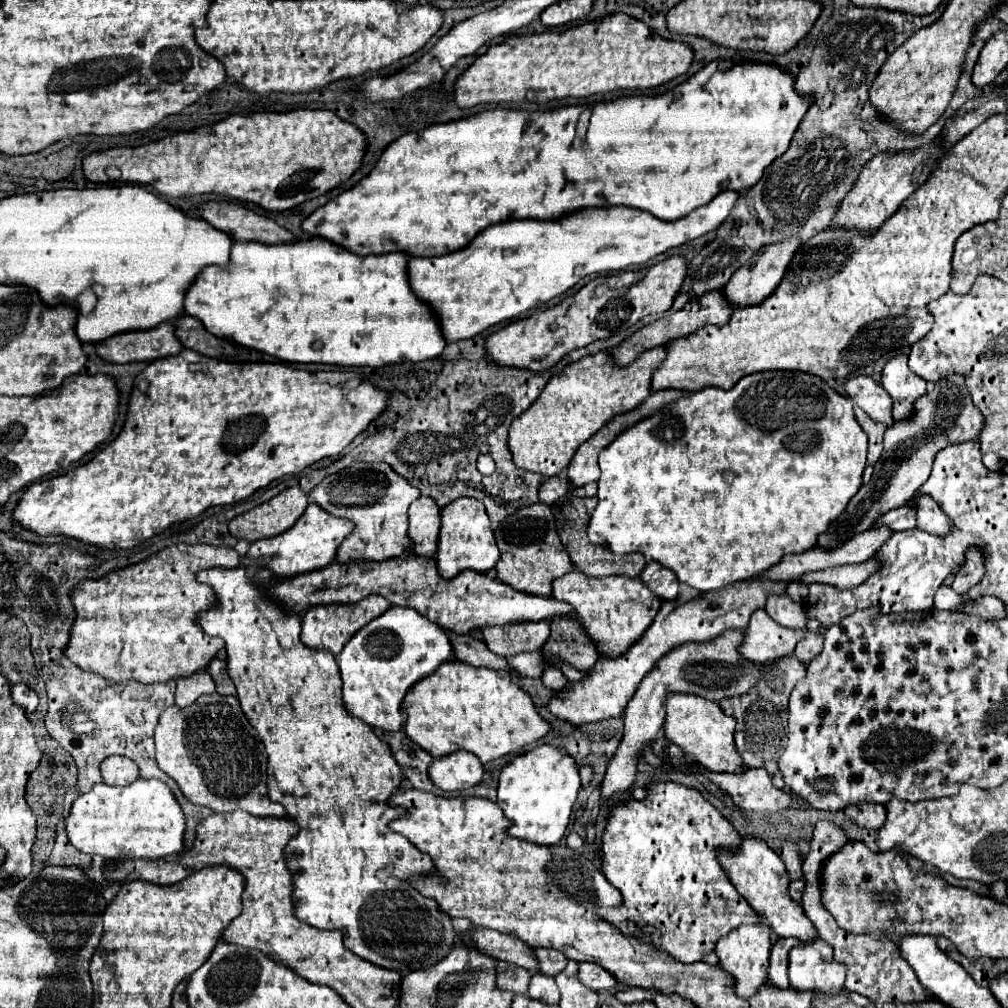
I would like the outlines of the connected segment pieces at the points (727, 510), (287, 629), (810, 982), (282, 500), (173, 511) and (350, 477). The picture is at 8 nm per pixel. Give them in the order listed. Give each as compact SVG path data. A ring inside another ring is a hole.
M763 371L745 375L729 391L719 387L705 387L697 393L679 397L677 401L661 407L653 415L641 419L639 423L621 431L613 443L609 443L599 455L601 477L599 485L599 503L591 515L587 535L591 543L607 543L613 553L643 553L649 561L659 561L663 567L671 569L679 583L695 587L699 591L721 589L737 581L753 579L759 573L773 567L787 553L803 553L817 543L817 537L829 529L829 525L845 511L849 499L861 487L861 475L867 467L867 439L853 415L853 403L833 391L823 379L801 373L801 371Z
M235 567L235 569L207 569L207 571L199 571L197 573L197 581L207 583L213 587L215 591L215 605L209 611L201 611L197 615L197 625L213 637L221 637L225 641L225 649L227 649L227 673L233 679L235 687L237 687L237 699L241 703L241 709L245 713L245 717L249 719L249 723L257 729L259 739L263 741L265 749L267 749L267 757L269 757L269 765L267 765L267 787L269 787L269 797L277 803L281 803L287 809L287 815L299 823L301 831L297 837L293 837L287 843L285 855L287 855L287 867L289 871L293 871L293 899L295 899L295 915L297 919L303 919L305 923L317 927L317 929L339 929L343 933L343 941L345 947L359 955L365 961L371 961L379 967L385 969L393 969L401 975L407 975L415 969L423 969L425 965L435 965L441 959L445 959L449 955L449 951L455 945L457 939L457 931L453 929L451 917L441 911L439 903L423 897L413 885L411 879L415 875L437 875L437 869L433 867L433 861L429 859L429 855L421 853L409 839L405 839L403 835L391 831L389 823L393 819L397 819L397 815L401 817L405 813L403 807L391 807L389 805L389 797L395 793L395 789L401 785L401 781L405 779L405 775L401 773L401 767L397 765L397 761L393 759L393 753L389 751L389 745L385 741L381 741L373 729L367 723L361 723L361 719L353 719L347 711L345 711L345 703L341 699L341 677L339 677L339 667L335 661L335 655L329 651L317 651L311 649L307 645L301 643L299 639L299 629L301 629L301 615L293 613L293 611L285 611L285 607L281 603L277 603L273 597L269 597L269 593L265 591L267 587L263 587L261 583L253 583L253 577L247 575L247 567Z
M823 939L799 943L789 951L789 981L797 991L837 995L843 989L847 967L833 959L833 949Z
M289 487L275 495L271 501L243 515L237 515L229 523L229 531L233 537L247 539L249 543L265 537L275 537L291 529L303 515L307 505L307 495L299 487Z
M183 349L181 353L177 353L177 355L169 355L169 357L161 357L161 359L157 359L157 361L153 361L141 375L139 375L139 379L137 379L137 383L135 383L135 389L133 389L133 395L131 395L131 401L129 401L129 413L127 413L127 421L125 421L125 425L123 425L123 431L115 437L115 441L111 441L105 449L101 449L89 463L85 463L85 465L81 465L81 467L75 467L75 469L71 469L71 471L67 471L67 473L63 473L63 475L57 475L57 477L51 477L51 479L45 479L45 481L37 481L37 483L33 483L27 491L25 491L25 495L23 495L23 499L21 499L21 503L17 505L17 509L15 509L15 513L13 513L13 517L15 517L15 521L17 523L21 523L23 527L27 527L27 529L31 529L31 531L35 531L35 533L39 533L39 535L65 535L65 537L73 537L73 539L79 539L79 541L85 541L85 543L93 543L93 545L99 545L99 547L107 547L107 549L115 549L115 547L119 547L119 549L131 549L131 547L135 547L135 545L139 545L141 541L145 541L145 539L149 539L149 537L153 537L155 533L161 533L163 529L167 529L169 525L173 525L173 523L181 523L181 521L185 521L185 519L191 519L191 517L195 517L195 515L199 515L201 511L205 511L207 507L215 507L215 505L229 505L229 503L237 503L237 501L243 501L243 499L247 499L251 493L255 493L257 489L261 489L261 487L267 487L271 481L275 481L275 479L279 479L279 477L283 477L283 475L291 475L291 473L301 473L305 467L309 467L309 465L313 465L313 463L317 463L317 461L321 461L323 457L331 457L331 455L339 455L359 433L363 433L383 411L385 411L385 407L387 407L387 403L389 403L389 399L391 399L391 393L387 393L387 391L383 391L383 389L379 389L379 387L375 387L371 381L367 381L367 379L363 379L359 373L353 373L353 371L321 371L321 373L309 373L309 371L301 371L301 369L293 369L293 367L289 367L287 363L229 363L229 361L223 361L223 359L211 359L211 357L205 357L205 355L197 355L195 351L189 351L189 349ZM141 379L145 379L147 383L149 383L149 389L143 393L143 391L139 391L139 387L137 387L137 383L141 381Z
M355 463L355 467L325 477L309 493L309 499L323 511L355 523L355 529L345 537L335 557L337 563L345 563L355 559L383 561L407 553L407 509L415 499L419 499L419 495L421 491L397 475L387 463Z

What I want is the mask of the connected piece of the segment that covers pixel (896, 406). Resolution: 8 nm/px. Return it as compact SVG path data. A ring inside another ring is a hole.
M899 353L887 361L881 373L881 385L893 399L893 419L905 419L911 415L913 401L925 395L925 381L915 375L907 365L907 355Z

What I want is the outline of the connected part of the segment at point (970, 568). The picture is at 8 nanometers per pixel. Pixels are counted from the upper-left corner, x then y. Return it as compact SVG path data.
M977 549L967 551L967 561L961 567L961 571L955 575L955 581L951 583L951 589L959 595L965 595L973 585L977 585L981 581L983 571L985 571L985 567L981 563L981 551L977 551Z

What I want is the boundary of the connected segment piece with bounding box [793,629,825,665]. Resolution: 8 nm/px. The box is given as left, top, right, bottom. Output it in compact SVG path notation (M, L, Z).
M821 629L819 633L807 631L805 639L797 643L793 655L795 655L797 659L801 659L803 665L809 665L811 659L815 659L815 657L821 653L821 647L823 647L823 633L825 633L825 629Z

